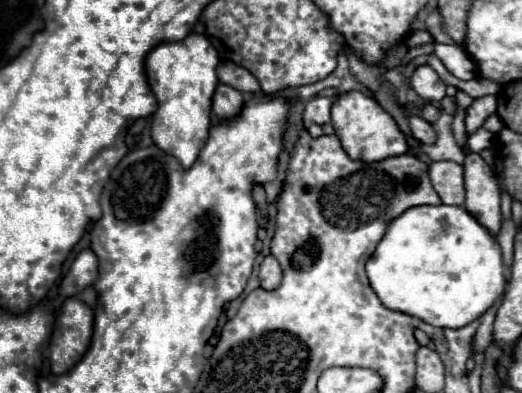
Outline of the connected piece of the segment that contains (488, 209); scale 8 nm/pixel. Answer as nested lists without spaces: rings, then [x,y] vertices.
[[[469,152],[465,158],[465,190],[467,200],[465,208],[471,216],[477,218],[491,234],[497,234],[501,228],[501,202],[499,202],[499,182],[487,162]]]

